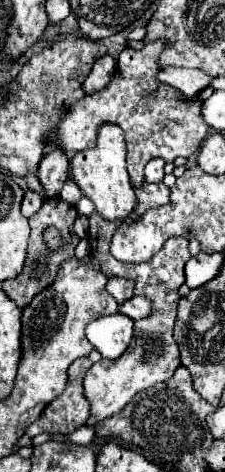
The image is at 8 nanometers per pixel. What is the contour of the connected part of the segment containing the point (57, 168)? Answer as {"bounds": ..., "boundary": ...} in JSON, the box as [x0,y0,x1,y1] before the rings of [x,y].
{"bounds":[38,149,68,197],"boundary":[[[50,149],[38,163],[38,181],[46,197],[56,197],[68,177],[68,157],[60,149]]]}

